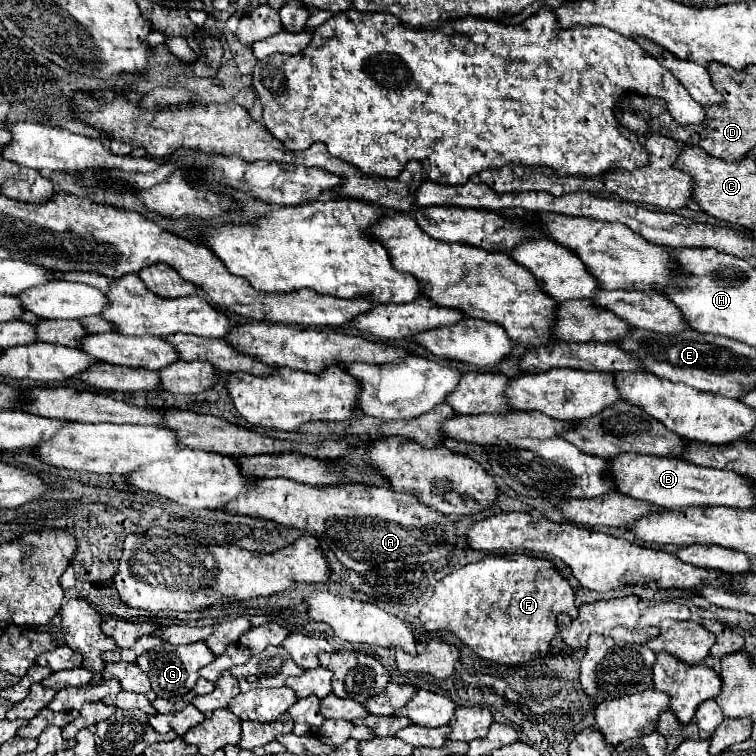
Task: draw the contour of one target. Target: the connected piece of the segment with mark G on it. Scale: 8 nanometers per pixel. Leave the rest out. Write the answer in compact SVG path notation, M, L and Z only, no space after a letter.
M198 641L198 643L190 643L190 645L170 645L170 643L164 643L160 647L154 647L154 651L148 651L146 655L140 655L136 659L136 665L148 675L150 683L152 683L152 689L158 697L164 697L164 699L172 699L172 697L180 697L184 693L188 693L196 681L198 681L198 669L208 665L210 661L214 659L212 651L206 647L204 641Z

